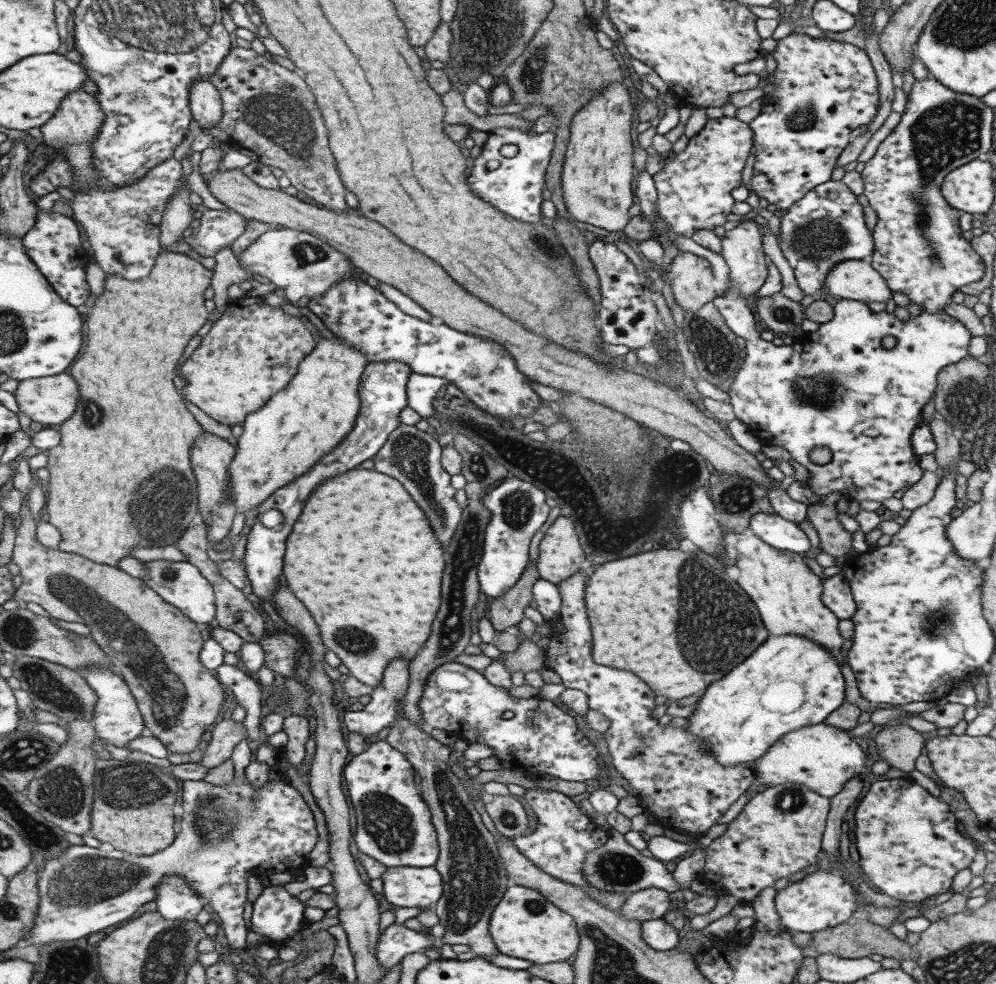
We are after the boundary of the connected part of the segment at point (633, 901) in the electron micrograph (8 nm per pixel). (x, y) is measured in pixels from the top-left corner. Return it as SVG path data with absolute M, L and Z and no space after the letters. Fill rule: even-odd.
M645 888L633 892L618 908L618 915L625 920L653 920L661 919L667 912L670 900L668 894L660 888Z

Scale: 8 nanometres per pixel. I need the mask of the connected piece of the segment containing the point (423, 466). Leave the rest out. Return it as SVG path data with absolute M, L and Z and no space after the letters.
M401 423L388 434L381 448L374 454L373 470L391 476L402 484L413 502L419 504L419 508L427 516L427 522L431 524L431 530L445 548L461 521L462 508L453 499L456 490L449 484L450 475L439 464L441 449L435 436Z

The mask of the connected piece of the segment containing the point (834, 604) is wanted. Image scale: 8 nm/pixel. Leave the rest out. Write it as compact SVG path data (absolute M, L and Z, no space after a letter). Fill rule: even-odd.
M841 574L822 580L820 599L839 621L849 620L854 615L856 604L847 581Z

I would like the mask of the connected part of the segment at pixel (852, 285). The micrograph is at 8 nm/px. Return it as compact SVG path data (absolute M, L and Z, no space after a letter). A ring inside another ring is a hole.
M847 259L835 263L827 272L822 292L832 297L868 302L886 302L892 290L869 261Z

